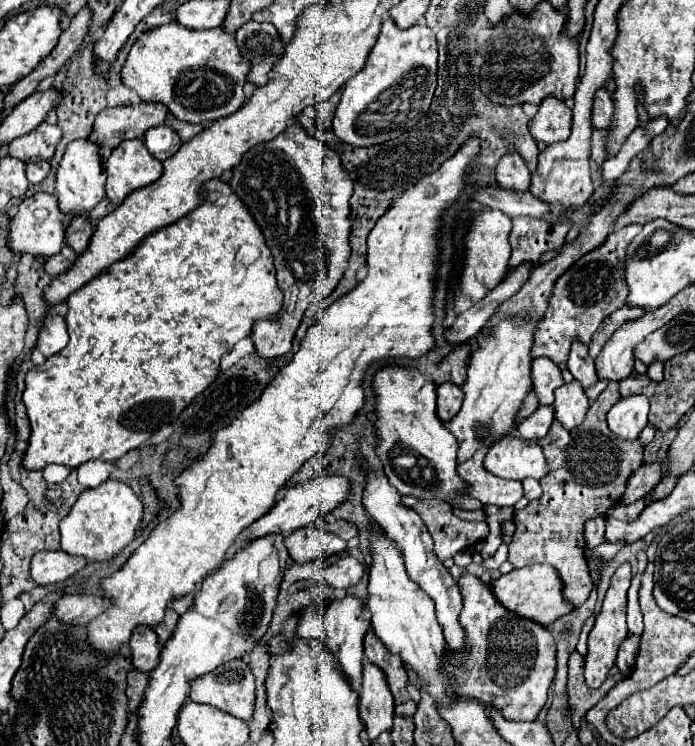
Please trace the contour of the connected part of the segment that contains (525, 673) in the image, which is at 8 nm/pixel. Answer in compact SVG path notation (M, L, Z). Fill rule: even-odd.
M462 574L458 584L464 598L460 622L466 628L468 654L456 658L448 650L448 662L452 662L452 670L456 670L456 692L478 698L486 706L498 706L508 720L536 720L548 700L548 688L556 668L552 634L544 626L508 614L508 610L492 598L490 584L480 582L480 578Z

